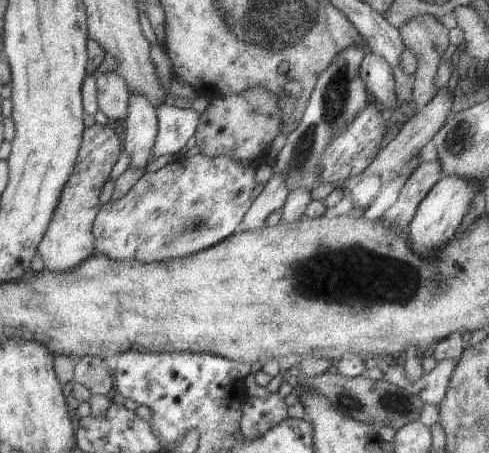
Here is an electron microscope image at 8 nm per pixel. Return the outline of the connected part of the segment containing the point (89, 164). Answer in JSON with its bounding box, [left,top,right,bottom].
[38,123,121,272]

